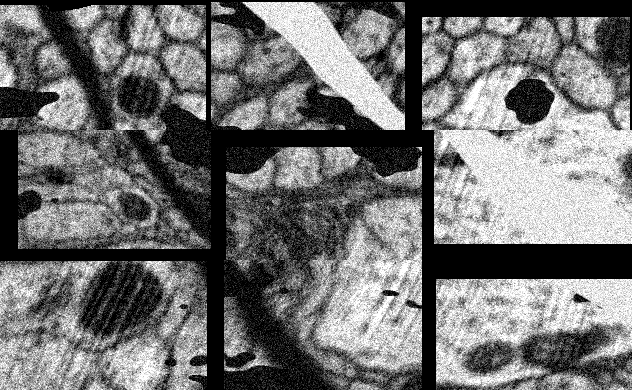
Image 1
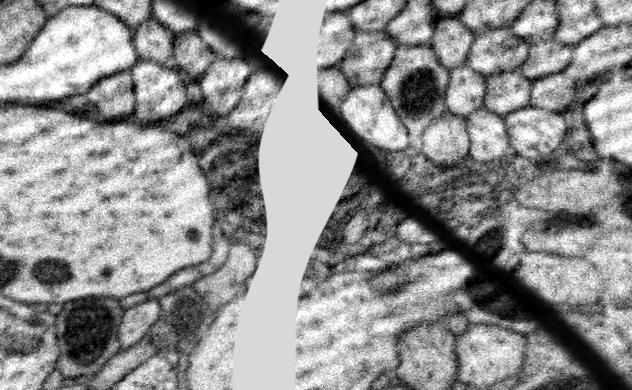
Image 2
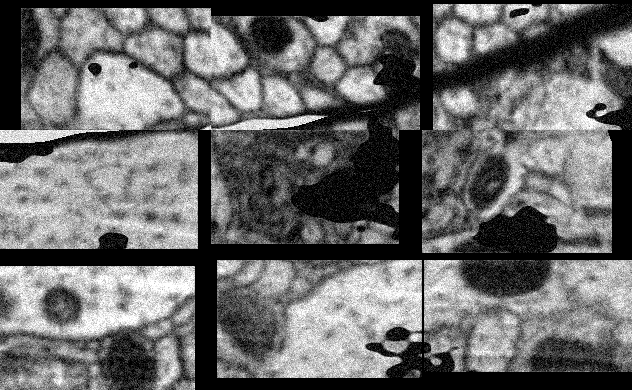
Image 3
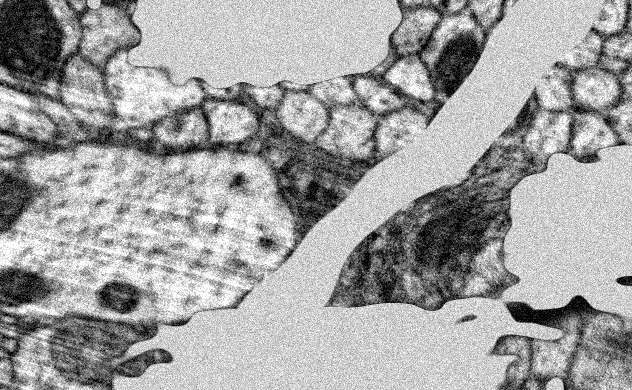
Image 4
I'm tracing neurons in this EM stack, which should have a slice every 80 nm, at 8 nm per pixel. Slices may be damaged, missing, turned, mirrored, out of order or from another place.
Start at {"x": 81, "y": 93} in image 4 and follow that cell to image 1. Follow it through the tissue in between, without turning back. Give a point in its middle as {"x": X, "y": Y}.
{"x": 590, "y": 86}

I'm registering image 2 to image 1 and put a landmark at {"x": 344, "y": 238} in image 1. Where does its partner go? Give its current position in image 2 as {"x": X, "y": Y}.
{"x": 203, "y": 171}

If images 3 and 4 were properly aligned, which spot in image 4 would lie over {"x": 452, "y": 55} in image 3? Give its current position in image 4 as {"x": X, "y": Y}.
{"x": 553, "y": 99}

